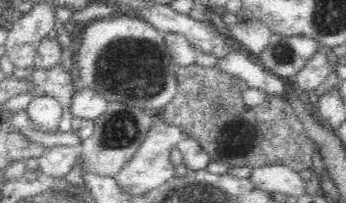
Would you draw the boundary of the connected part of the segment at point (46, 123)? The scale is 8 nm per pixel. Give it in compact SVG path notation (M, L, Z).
M34 95L25 110L40 131L56 131L62 117L62 106L57 99L48 95Z

